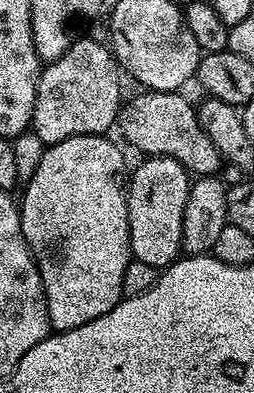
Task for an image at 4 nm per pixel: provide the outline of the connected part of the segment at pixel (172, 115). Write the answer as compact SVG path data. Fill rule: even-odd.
M147 90L139 92L136 98L131 98L122 103L117 119L117 130L123 133L122 141L128 142L131 146L136 146L143 156L162 156L177 160L187 169L191 176L215 176L222 171L225 165L225 159L219 155L213 140L205 136L205 128L201 128L199 115L197 113L196 103L190 102L186 98L186 93L176 92L174 90Z

